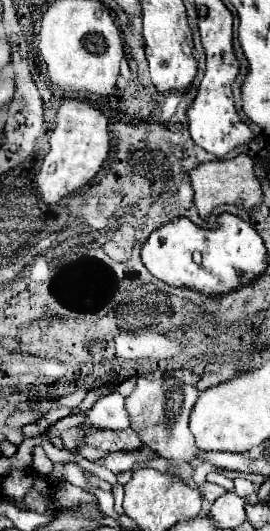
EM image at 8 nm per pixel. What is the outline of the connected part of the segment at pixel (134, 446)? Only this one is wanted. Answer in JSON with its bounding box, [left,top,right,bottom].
[78,428,142,460]

